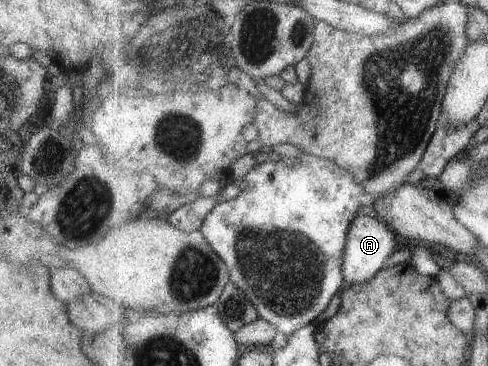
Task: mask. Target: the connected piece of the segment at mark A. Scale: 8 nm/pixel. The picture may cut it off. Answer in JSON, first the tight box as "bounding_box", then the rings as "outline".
{"bounding_box":[343,214,399,285],"outline":[[[358,214],[351,223],[345,253],[343,253],[343,277],[346,285],[371,282],[383,270],[387,259],[393,257],[399,249],[397,235],[385,225],[385,222],[379,223],[377,216],[367,217]]]}

